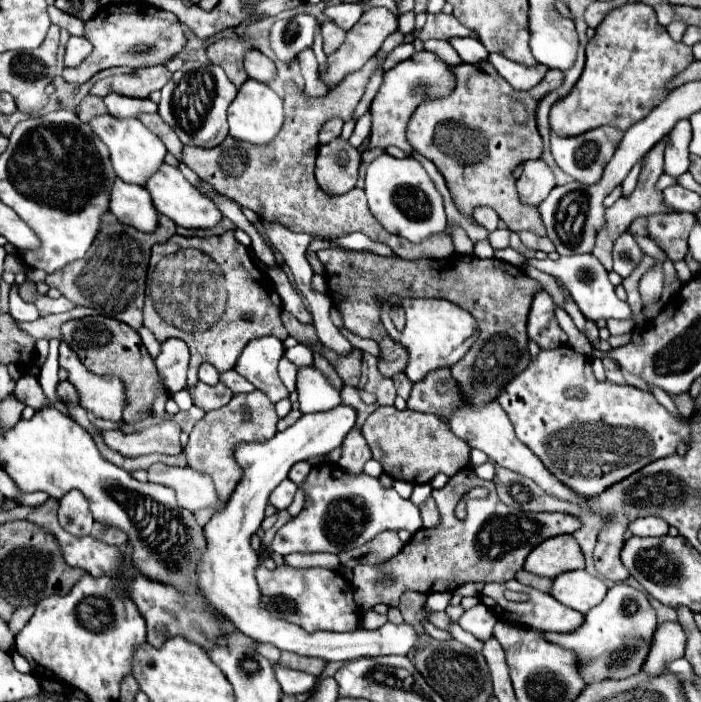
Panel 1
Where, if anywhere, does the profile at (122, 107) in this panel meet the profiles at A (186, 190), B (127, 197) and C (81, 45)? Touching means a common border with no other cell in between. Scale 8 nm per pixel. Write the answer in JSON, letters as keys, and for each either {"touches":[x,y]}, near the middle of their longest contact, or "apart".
{"A":"apart","B":"apart","C":"apart"}

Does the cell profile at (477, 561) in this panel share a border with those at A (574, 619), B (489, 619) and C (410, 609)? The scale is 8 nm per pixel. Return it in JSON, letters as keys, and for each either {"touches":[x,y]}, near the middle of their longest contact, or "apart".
{"A":{"touches":[500,582]},"B":"apart","C":{"touches":[410,590]}}

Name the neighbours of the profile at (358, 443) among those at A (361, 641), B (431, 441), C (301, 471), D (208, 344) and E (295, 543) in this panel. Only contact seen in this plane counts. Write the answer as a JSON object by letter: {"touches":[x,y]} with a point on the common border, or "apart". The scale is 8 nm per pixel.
{"A":{"touches":[344,437]},"B":{"touches":[366,442]},"C":"apart","D":"apart","E":{"touches":[346,472]}}

